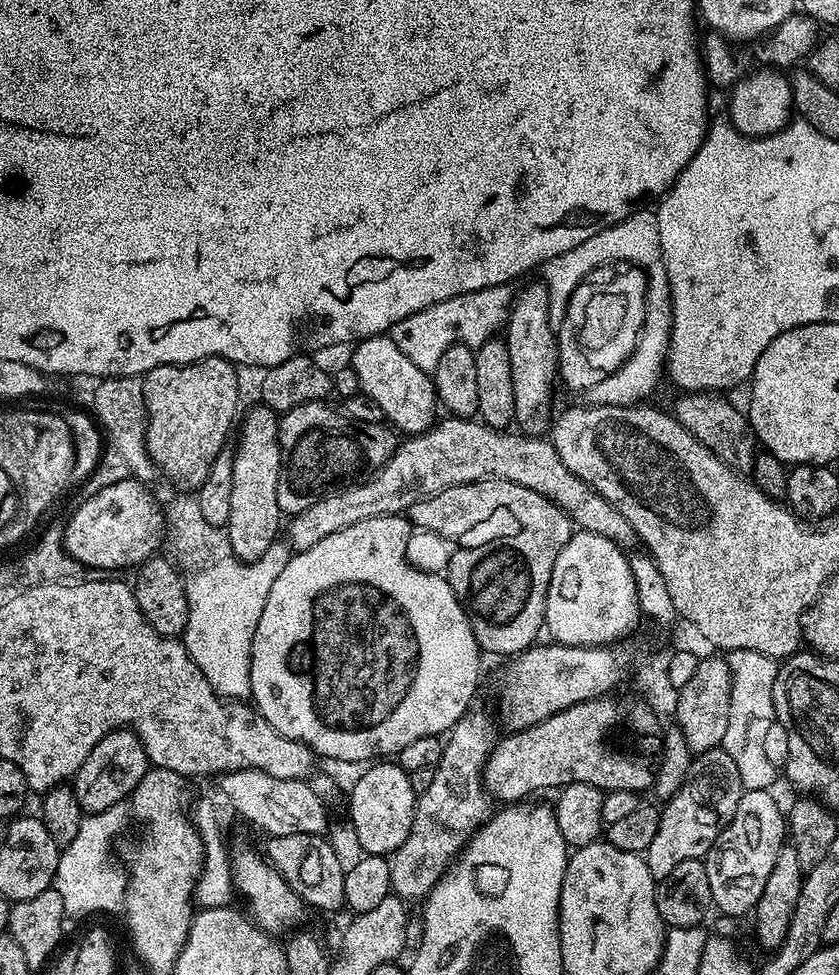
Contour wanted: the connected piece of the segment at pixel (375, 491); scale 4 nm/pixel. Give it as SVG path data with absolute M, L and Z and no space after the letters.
M448 416L433 424L427 432L401 439L392 457L375 474L331 492L314 502L314 506L306 506L306 510L295 513L289 524L287 521L286 540L296 552L310 550L310 546L318 546L322 538L330 538L330 534L338 534L338 530L346 530L346 526L354 526L354 522L399 516L407 513L419 500L442 490L483 480L514 482L542 494L567 512L581 532L593 532L621 546L636 540L636 532L630 522L622 518L620 511L603 500L589 484L582 482L582 478L566 470L551 439L491 428L479 419L462 416Z

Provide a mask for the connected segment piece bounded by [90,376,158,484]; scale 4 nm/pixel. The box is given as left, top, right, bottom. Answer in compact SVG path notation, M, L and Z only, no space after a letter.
M114 376L101 379L90 405L107 443L125 459L129 475L141 483L153 483L158 469L145 446L147 416L145 414L144 381L139 376Z

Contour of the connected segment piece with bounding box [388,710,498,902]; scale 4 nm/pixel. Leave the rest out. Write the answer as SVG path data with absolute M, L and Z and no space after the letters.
M477 710L469 711L462 719L457 722L454 727L447 733L444 740L444 753L442 758L438 762L436 767L436 773L434 774L434 782L430 782L430 786L425 792L419 793L416 798L416 813L414 814L414 822L410 826L410 834L406 834L406 842L402 846L398 846L398 850L392 853L388 860L390 866L390 882L392 883L392 892L399 896L401 900L405 902L417 902L423 901L432 893L432 887L444 877L444 873L452 867L457 856L464 851L464 845L468 843L468 839L479 830L485 822L487 822L494 811L494 801L491 796L488 795L488 791L484 788L484 767L488 761L488 755L492 753L492 749L496 747L498 743L498 735L496 736L496 724L497 721L487 716L484 712L476 712Z

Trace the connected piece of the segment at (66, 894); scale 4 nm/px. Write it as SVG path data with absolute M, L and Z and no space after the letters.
M124 804L85 815L74 842L63 845L54 887L62 894L65 917L88 916L91 912L116 912L125 907L128 873L112 857L112 839L127 826L130 812Z

